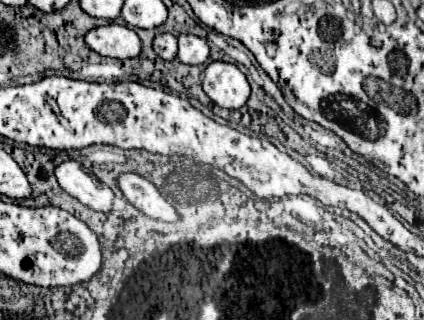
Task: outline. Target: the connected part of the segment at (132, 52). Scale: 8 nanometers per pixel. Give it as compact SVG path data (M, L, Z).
M116 23L88 31L86 43L92 51L104 57L116 57L116 59L138 57L142 51L142 41L136 35L136 31Z

